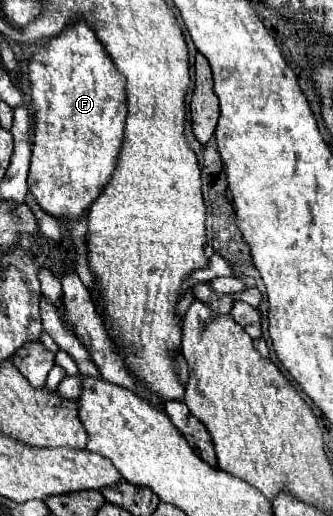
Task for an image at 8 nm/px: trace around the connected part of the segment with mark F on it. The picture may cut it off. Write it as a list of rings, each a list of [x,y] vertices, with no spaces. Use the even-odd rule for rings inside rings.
[[[73,20],[29,60],[35,108],[29,192],[55,218],[79,218],[115,170],[125,128],[125,80],[85,20]]]

